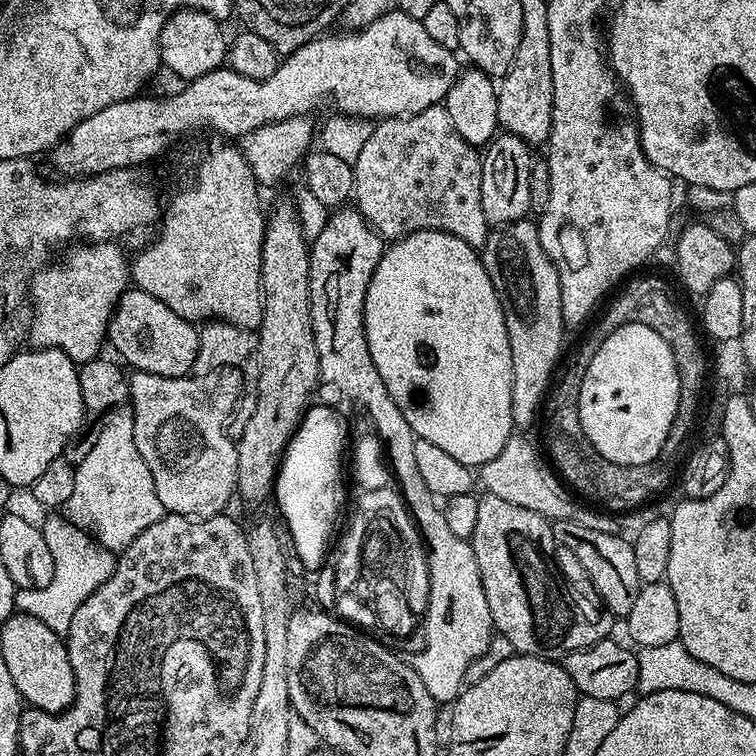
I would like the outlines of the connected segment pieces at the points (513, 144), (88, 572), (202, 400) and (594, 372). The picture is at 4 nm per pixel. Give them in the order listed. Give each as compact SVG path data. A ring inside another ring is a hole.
M501 131L488 141L482 152L482 210L489 225L503 226L529 215L530 188L528 177L522 170L531 168L534 159L533 149L522 138L510 132Z
M52 514L42 531L46 538L46 546L50 550L50 558L54 558L54 578L50 578L50 586L45 588L22 588L16 593L16 612L24 612L33 616L38 622L50 626L50 630L67 634L70 630L70 618L74 618L78 606L102 586L116 573L117 553L102 546L89 534L74 526L63 514Z
M229 367L227 370L219 372L205 372L203 374L189 374L178 378L166 378L158 374L149 372L133 371L128 382L128 395L130 397L130 407L134 414L134 446L138 446L138 454L142 454L142 462L150 466L150 474L154 478L154 490L158 490L158 498L162 501L165 513L174 516L187 516L189 518L207 518L209 516L219 516L225 511L224 508L231 502L232 496L237 495L236 479L238 478L238 454L236 453L236 440L228 437L228 432L224 429L224 415L228 412L228 407L235 402L236 392L240 388L241 369Z
M623 324L614 330L598 346L590 366L586 366L586 378L582 380L578 397L578 411L584 436L606 458L615 464L625 464L633 468L639 464L651 464L661 459L660 451L670 434L674 414L678 410L680 383L674 354L666 346L662 334L654 334L650 326L641 324Z

